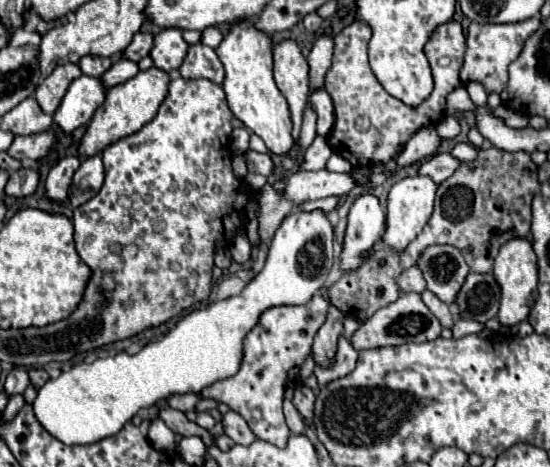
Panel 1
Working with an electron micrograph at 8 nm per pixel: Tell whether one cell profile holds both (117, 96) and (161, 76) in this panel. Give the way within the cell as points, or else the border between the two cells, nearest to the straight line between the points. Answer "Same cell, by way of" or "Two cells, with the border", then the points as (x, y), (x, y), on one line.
Same cell, by way of (130, 105), (152, 94)

